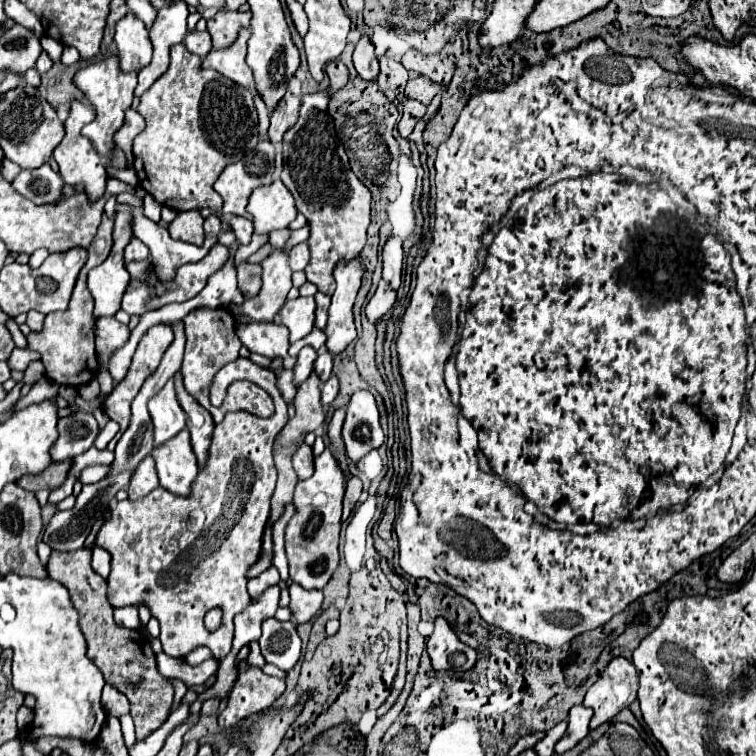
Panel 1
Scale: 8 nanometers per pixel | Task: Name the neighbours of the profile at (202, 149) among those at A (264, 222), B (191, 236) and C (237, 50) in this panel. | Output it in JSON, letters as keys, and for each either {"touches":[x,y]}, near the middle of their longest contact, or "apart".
{"A":"apart","B":{"touches":[189,209]},"C":{"touches":[225,76]}}

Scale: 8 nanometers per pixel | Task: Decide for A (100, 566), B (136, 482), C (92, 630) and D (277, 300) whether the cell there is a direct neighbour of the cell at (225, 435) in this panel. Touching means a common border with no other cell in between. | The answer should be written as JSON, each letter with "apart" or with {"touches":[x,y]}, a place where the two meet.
{"A":{"touches":[109,558]},"B":{"touches":[145,496]},"C":{"touches":[106,595]},"D":"apart"}

